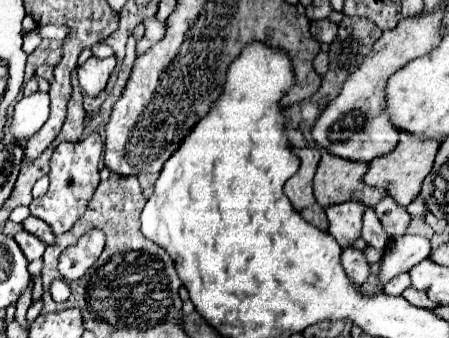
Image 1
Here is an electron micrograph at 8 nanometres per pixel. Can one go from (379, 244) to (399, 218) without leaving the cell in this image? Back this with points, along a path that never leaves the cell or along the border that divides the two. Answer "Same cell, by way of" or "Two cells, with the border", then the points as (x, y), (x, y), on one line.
Two cells, with the border (374, 209), (374, 212), (376, 213), (378, 220), (380, 220), (382, 226), (385, 228), (385, 231), (389, 234), (389, 237), (391, 237), (391, 239)

